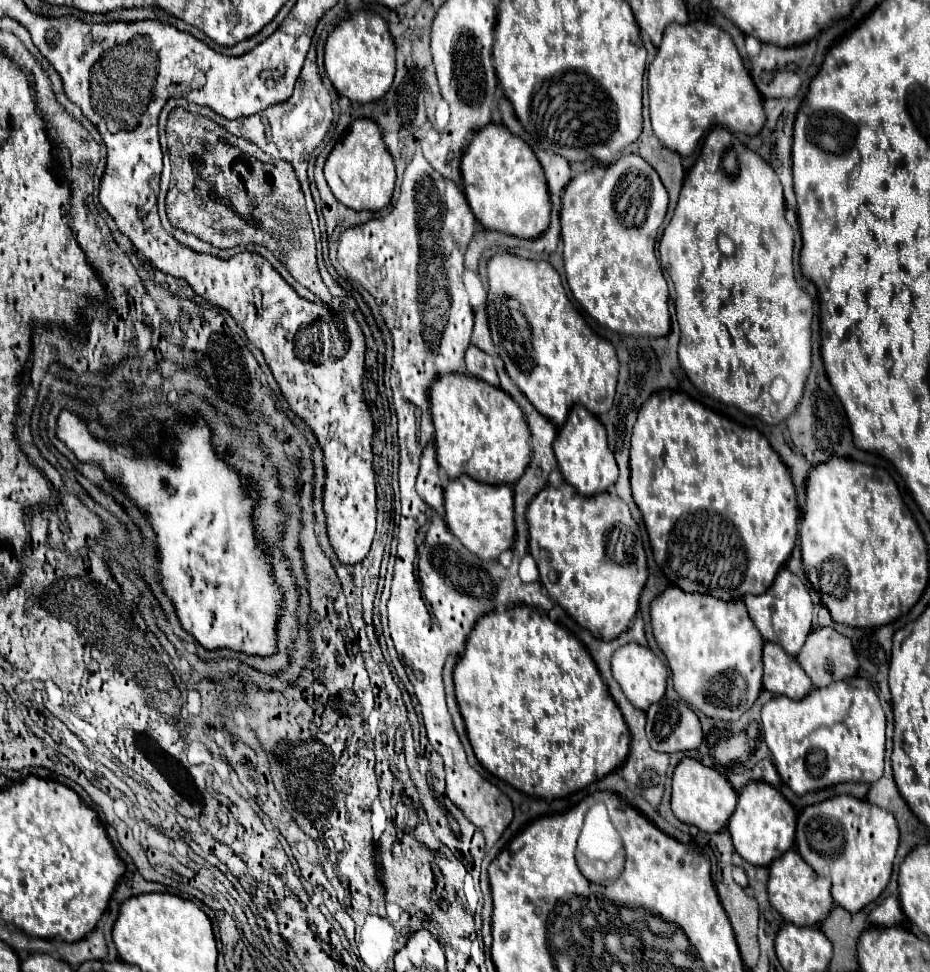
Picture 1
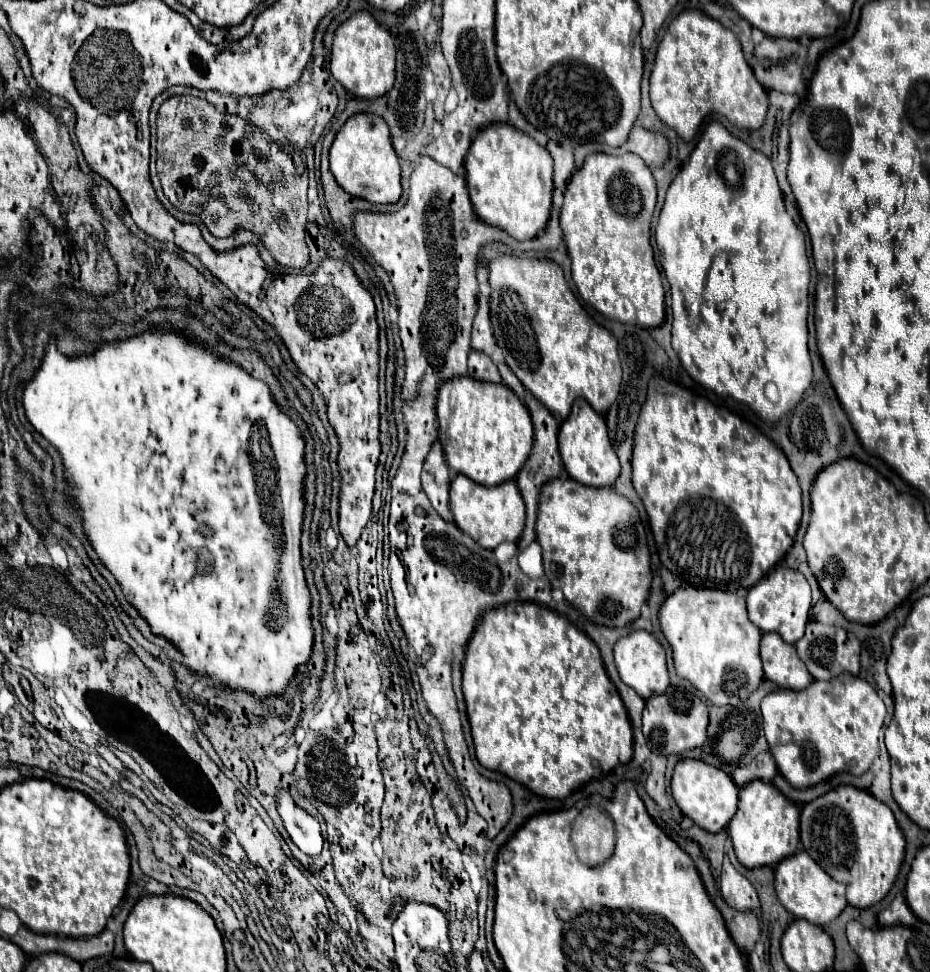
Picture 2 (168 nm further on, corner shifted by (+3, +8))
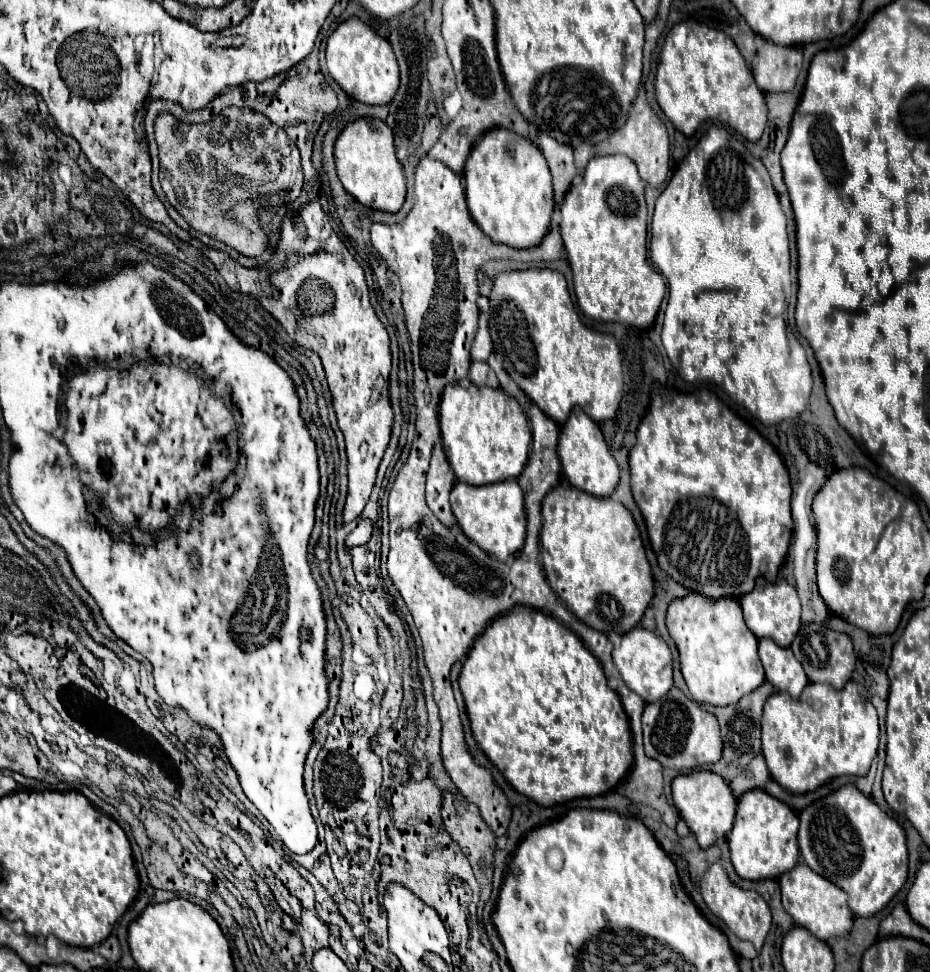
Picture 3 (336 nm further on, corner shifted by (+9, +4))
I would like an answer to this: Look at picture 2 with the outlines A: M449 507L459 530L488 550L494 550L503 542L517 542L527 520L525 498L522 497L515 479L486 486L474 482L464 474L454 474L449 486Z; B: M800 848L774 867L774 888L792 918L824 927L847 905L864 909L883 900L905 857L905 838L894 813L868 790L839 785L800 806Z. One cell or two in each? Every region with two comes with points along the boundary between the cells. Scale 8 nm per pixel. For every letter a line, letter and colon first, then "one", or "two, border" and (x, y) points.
A: one
B: two, border (800, 848), (843, 885), (845, 900), (848, 904)

